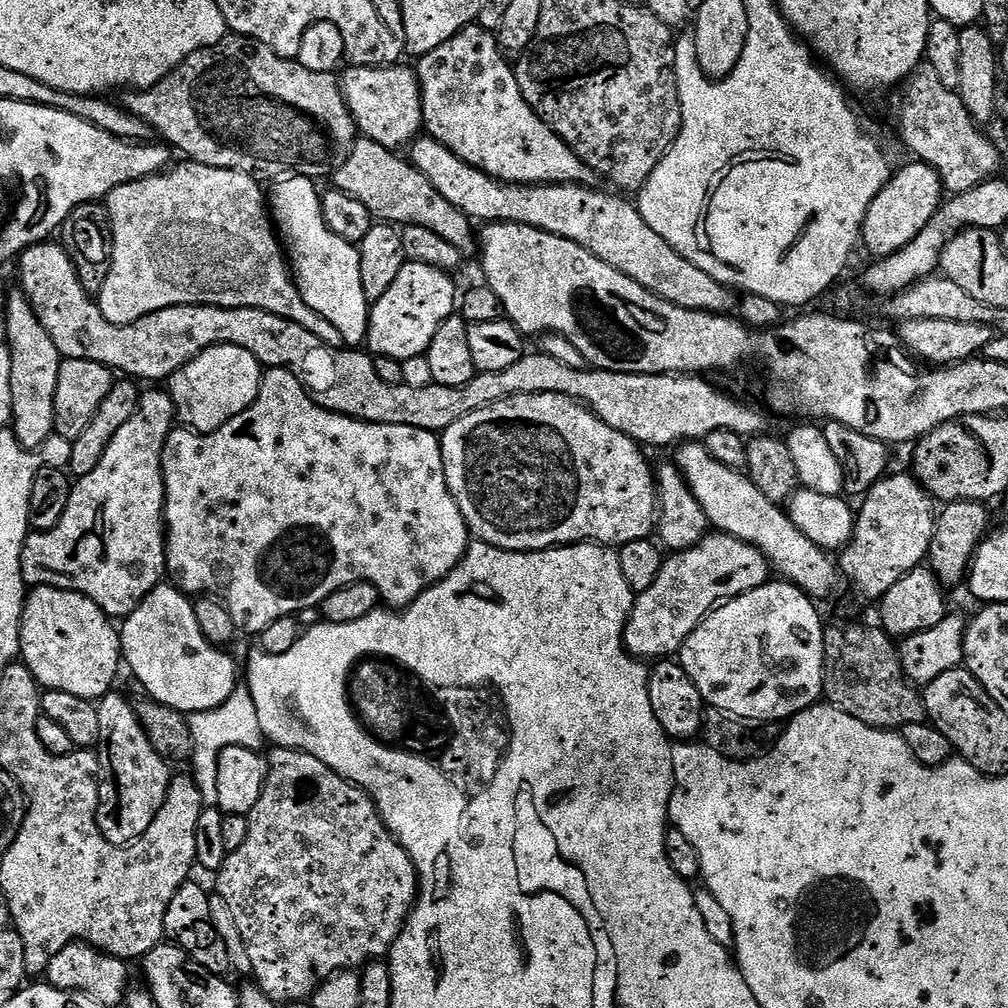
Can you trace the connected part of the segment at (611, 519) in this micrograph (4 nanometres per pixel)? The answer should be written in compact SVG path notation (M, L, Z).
M522 394L499 400L482 410L474 410L474 414L458 418L454 426L443 432L440 436L440 449L450 494L454 494L468 523L468 531L477 541L493 544L496 548L505 548L507 552L542 552L545 548L589 542L619 546L626 542L647 540L657 531L656 478L653 465L648 465L648 460L644 457L645 449L626 434L606 426L606 422L599 420L584 404L566 394Z

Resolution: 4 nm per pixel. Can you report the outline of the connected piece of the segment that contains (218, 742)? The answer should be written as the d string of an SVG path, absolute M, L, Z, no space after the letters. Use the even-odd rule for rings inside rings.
M237 685L234 694L222 706L215 707L214 710L191 713L188 725L190 726L191 737L194 738L190 774L198 783L204 802L214 804L218 798L217 762L222 750L234 745L258 750L262 748L262 742L264 743L258 710L255 709L253 696L250 694L247 685Z

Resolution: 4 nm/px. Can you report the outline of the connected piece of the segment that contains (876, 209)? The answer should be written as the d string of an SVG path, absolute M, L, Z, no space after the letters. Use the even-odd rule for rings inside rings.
M911 163L893 175L868 207L862 229L862 244L873 252L873 257L889 256L902 250L902 246L914 242L914 238L918 238L930 218L934 218L936 211L942 207L946 189L939 174L929 164Z

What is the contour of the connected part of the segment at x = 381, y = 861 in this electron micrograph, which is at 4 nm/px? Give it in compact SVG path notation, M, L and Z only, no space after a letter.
M279 746L271 749L272 753L267 753L268 777L266 786L262 790L262 798L254 806L254 810L248 813L249 833L246 840L239 846L238 850L227 853L219 865L217 874L216 892L220 894L223 901L230 906L235 925L242 934L247 953L250 954L251 979L256 987L261 988L268 997L278 1006L292 1004L295 1000L307 1001L315 992L320 981L330 978L336 972L345 970L360 970L369 960L378 960L387 957L392 951L394 942L398 934L404 928L404 923L408 921L408 915L416 905L416 897L420 886L420 878L416 874L416 867L406 854L403 846L397 842L391 830L382 822L380 811L376 809L376 803L368 797L367 792L363 792L356 784L351 784L346 778L342 778L326 762L318 762L314 754L299 752L296 748L282 748Z

